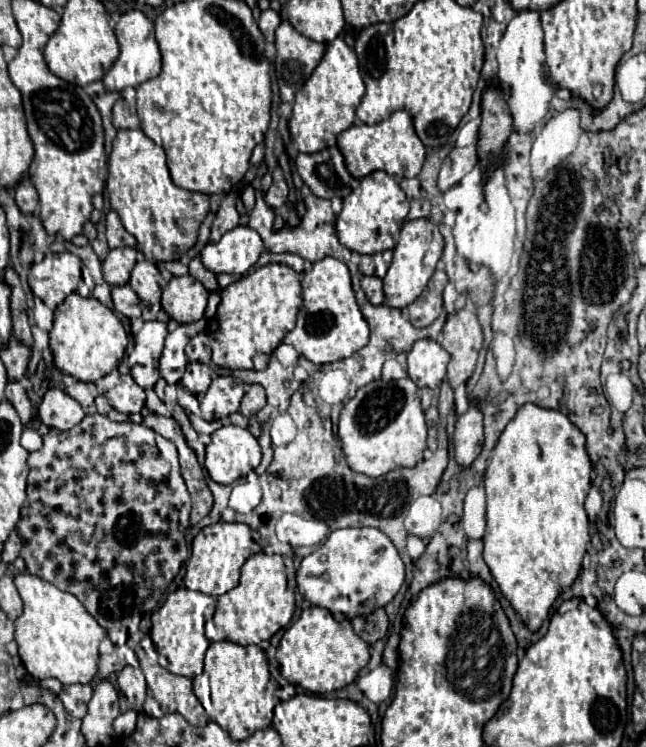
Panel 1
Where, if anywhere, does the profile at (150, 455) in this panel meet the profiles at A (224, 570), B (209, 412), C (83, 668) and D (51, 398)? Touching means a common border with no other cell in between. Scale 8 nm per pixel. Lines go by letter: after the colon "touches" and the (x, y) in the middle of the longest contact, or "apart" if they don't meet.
A: touches (188, 555)
B: apart
C: touches (74, 595)
D: touches (68, 428)

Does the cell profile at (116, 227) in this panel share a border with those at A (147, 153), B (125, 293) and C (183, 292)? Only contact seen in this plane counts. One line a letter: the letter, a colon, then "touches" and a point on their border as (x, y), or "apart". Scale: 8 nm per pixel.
A: touches (123, 226)
B: apart
C: apart

